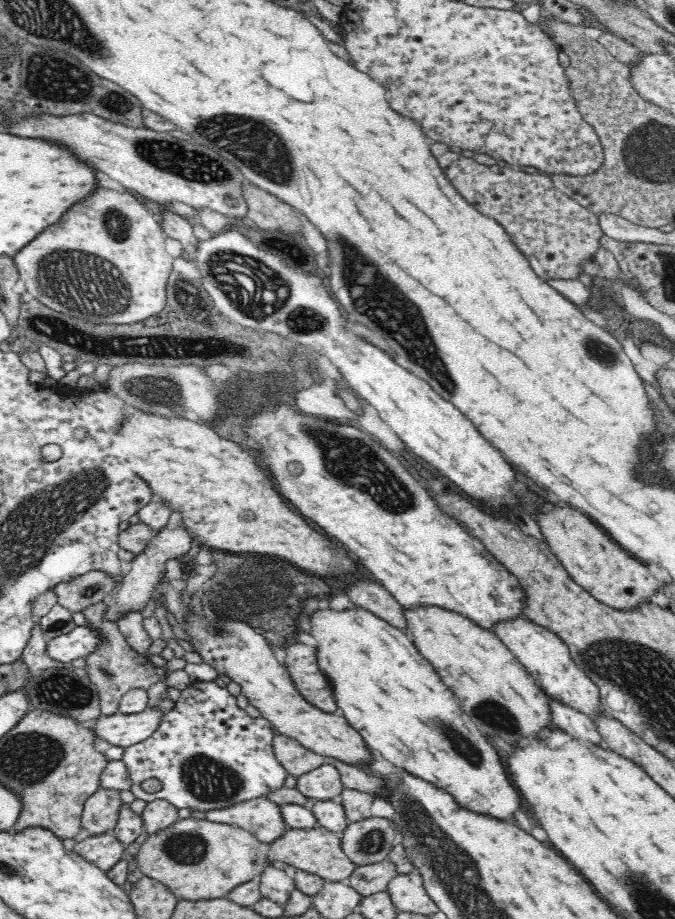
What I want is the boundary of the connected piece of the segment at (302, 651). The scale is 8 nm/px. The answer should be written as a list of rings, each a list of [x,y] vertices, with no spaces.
[[[304,643],[284,647],[286,668],[296,690],[306,702],[327,713],[337,712],[328,681],[317,666],[316,649]]]

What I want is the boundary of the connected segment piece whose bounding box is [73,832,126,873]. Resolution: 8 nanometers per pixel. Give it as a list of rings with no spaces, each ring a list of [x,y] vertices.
[[[111,832],[90,835],[90,837],[85,840],[78,842],[73,847],[73,851],[81,857],[84,857],[88,862],[103,869],[105,873],[110,870],[116,862],[122,859],[126,853],[124,844]]]

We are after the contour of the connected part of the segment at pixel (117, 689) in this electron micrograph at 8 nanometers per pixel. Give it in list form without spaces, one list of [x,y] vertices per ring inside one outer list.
[[[98,600],[96,604],[88,604],[81,612],[86,617],[85,627],[97,634],[97,646],[86,656],[85,669],[88,670],[88,680],[92,681],[100,695],[100,712],[106,716],[113,715],[118,710],[124,694],[132,689],[144,689],[147,691],[152,685],[161,680],[157,672],[157,666],[147,657],[136,652],[120,633],[119,627],[114,621],[108,621],[108,600]]]

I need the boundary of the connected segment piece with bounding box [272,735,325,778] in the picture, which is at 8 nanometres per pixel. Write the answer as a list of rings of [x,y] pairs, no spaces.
[[[284,735],[274,736],[272,748],[283,768],[296,778],[325,764],[322,755],[304,748],[296,739]]]

